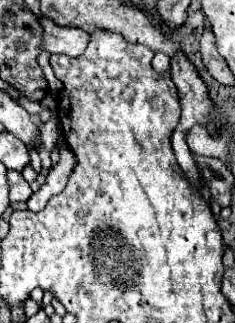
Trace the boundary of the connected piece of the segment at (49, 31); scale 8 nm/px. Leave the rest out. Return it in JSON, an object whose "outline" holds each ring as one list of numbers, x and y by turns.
{"outline":[[40,17,40,23,44,29,44,50,51,54,67,54,70,57,78,57,86,51,86,45,90,41,90,35,86,31,80,31,78,27,60,27,46,17]]}

